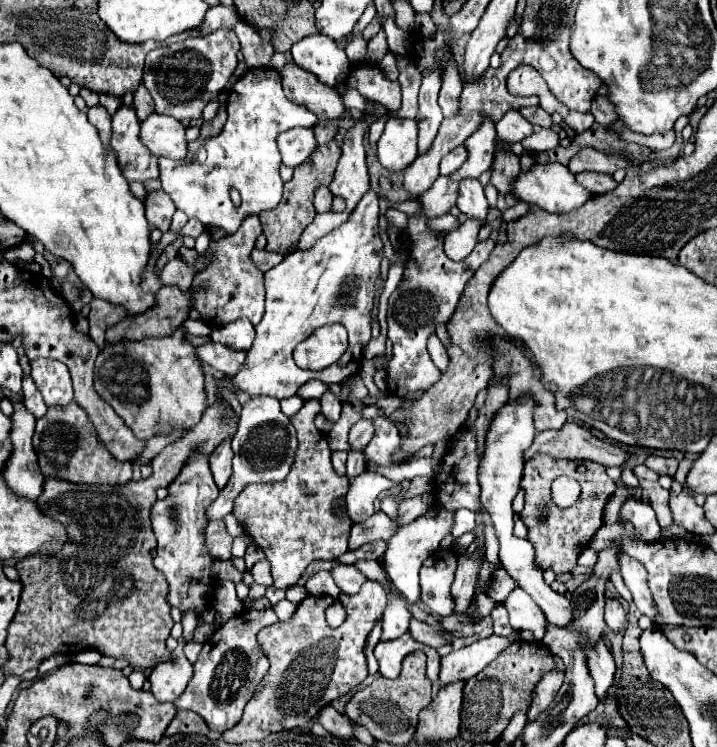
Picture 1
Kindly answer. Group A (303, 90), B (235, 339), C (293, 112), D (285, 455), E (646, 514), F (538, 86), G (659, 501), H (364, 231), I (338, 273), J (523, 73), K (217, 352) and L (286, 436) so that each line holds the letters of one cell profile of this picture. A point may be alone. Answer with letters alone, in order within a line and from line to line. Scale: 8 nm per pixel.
A
B
C
D L
E
F J
G
H I
K

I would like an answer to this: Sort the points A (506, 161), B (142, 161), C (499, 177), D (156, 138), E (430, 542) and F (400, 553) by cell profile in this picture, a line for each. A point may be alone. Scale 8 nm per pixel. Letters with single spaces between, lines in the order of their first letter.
A C
B
D
E F

